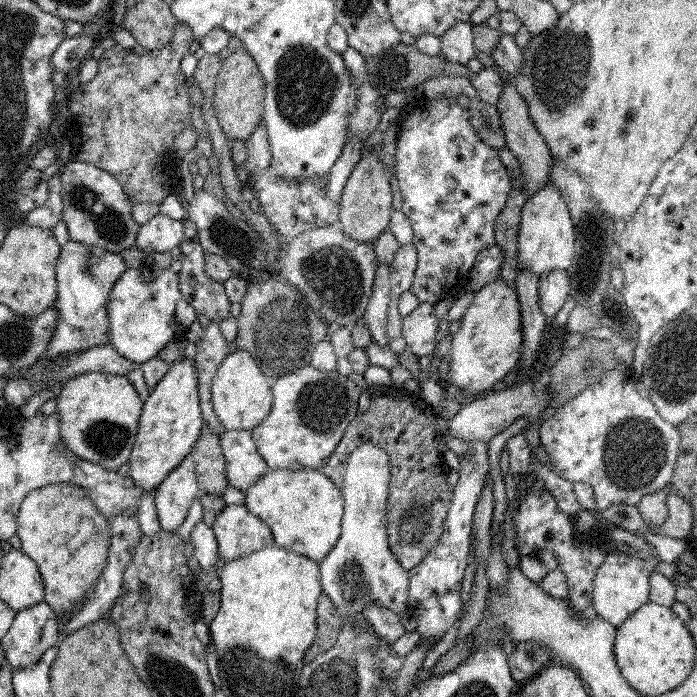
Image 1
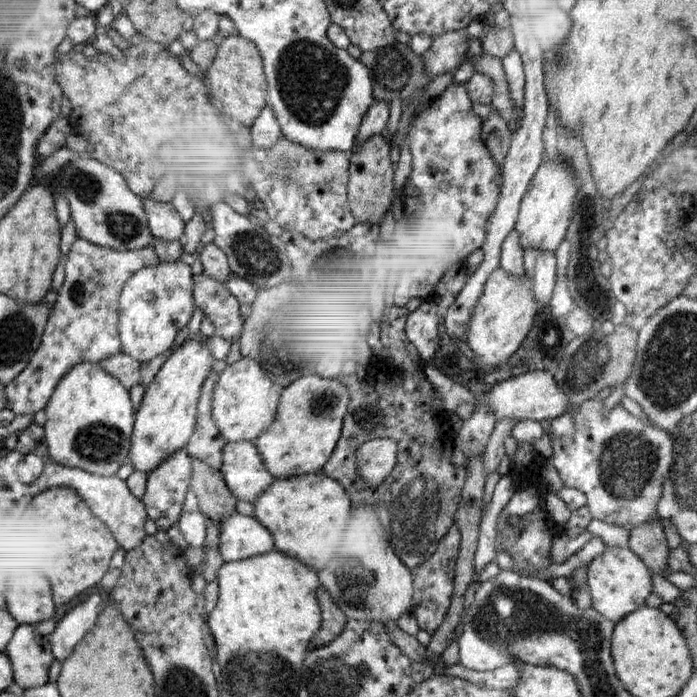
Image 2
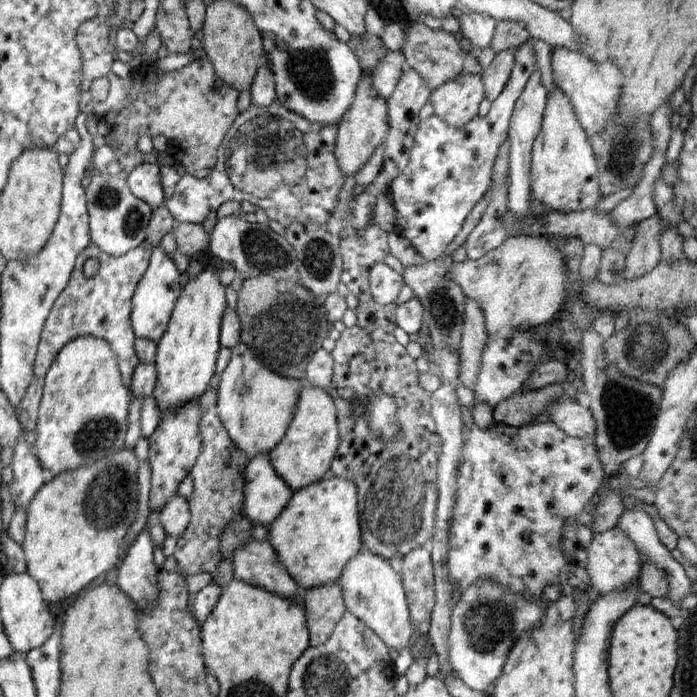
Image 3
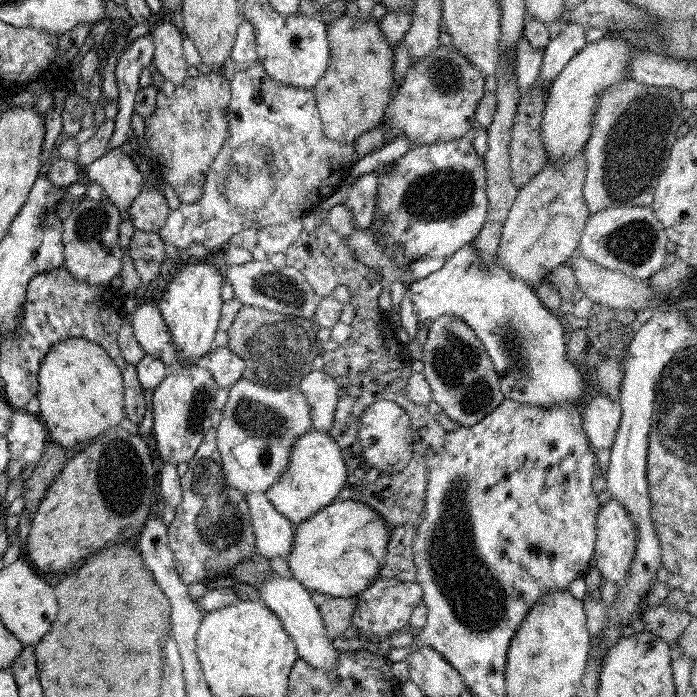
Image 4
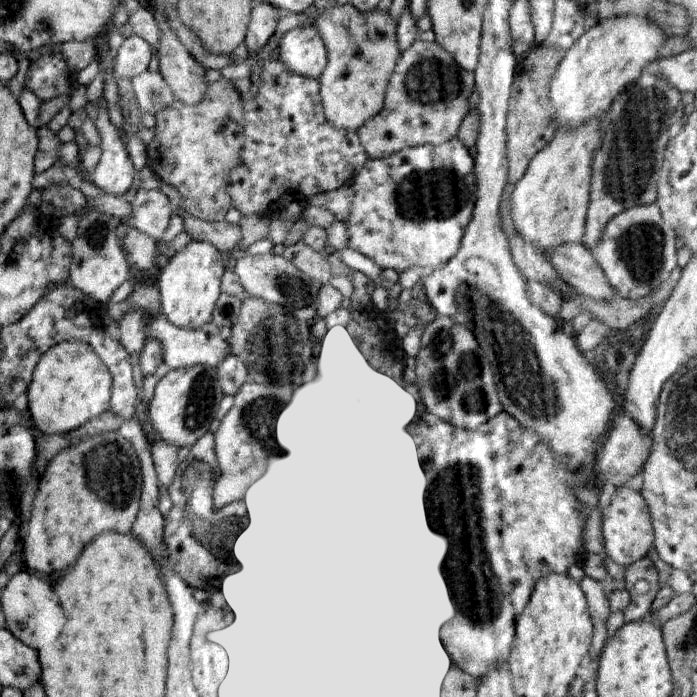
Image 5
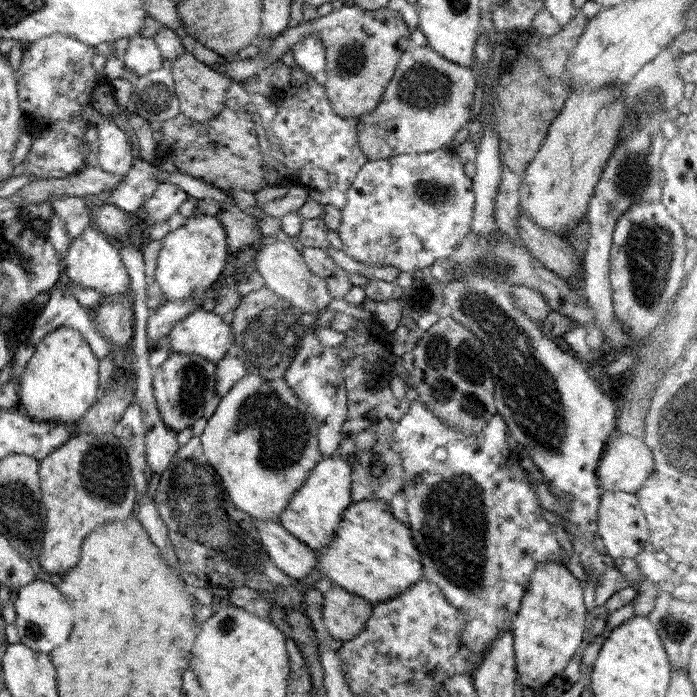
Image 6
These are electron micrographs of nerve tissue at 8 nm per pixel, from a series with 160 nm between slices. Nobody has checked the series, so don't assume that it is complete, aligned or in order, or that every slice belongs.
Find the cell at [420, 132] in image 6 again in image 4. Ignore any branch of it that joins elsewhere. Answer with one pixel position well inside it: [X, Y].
[439, 102]

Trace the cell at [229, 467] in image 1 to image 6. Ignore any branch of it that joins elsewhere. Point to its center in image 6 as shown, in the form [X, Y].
[294, 558]

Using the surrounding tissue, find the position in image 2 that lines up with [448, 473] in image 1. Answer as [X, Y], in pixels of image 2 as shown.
[452, 467]

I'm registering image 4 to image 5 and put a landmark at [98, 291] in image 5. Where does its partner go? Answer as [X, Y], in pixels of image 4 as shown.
[90, 289]

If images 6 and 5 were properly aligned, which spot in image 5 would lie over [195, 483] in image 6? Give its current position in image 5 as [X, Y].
[203, 485]

